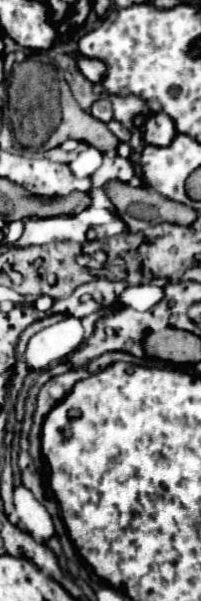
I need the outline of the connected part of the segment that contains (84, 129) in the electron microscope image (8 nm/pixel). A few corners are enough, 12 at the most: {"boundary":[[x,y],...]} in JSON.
{"boundary":[[60,76],[62,122],[42,146],[64,140],[86,142],[114,152],[118,138],[108,126],[84,112]]}

